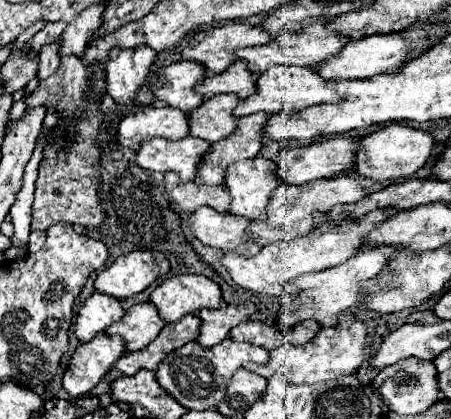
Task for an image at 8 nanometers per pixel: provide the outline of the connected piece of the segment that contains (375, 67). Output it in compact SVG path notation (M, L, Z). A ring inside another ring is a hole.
M397 33L363 37L357 41L351 39L351 41L347 41L347 47L343 47L339 57L327 59L327 63L319 63L319 67L315 67L315 71L319 71L319 75L323 75L323 79L335 79L335 81L337 79L367 79L377 73L393 73L407 61L405 49L407 49L407 41L401 39L401 35L397 35Z

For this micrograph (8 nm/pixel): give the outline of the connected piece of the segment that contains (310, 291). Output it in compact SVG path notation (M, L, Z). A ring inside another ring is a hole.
M371 249L371 251L357 253L355 257L347 259L341 265L335 265L331 269L323 269L323 271L301 275L293 283L293 287L299 293L293 299L287 293L283 293L279 297L279 325L287 323L287 321L315 319L321 327L333 327L335 325L335 315L339 315L341 311L357 305L357 301L359 301L359 283L379 275L385 265L387 265L385 253L379 251L379 249Z

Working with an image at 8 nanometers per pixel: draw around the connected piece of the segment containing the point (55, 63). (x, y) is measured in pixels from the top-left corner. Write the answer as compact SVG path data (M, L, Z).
M61 37L55 41L55 43L49 43L49 45L43 45L41 51L39 51L39 79L45 79L49 75L53 75L59 67L59 41Z

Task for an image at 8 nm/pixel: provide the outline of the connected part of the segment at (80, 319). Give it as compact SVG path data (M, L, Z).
M95 291L79 309L75 317L75 337L79 341L89 341L95 333L105 331L111 323L123 317L123 307L119 299Z

